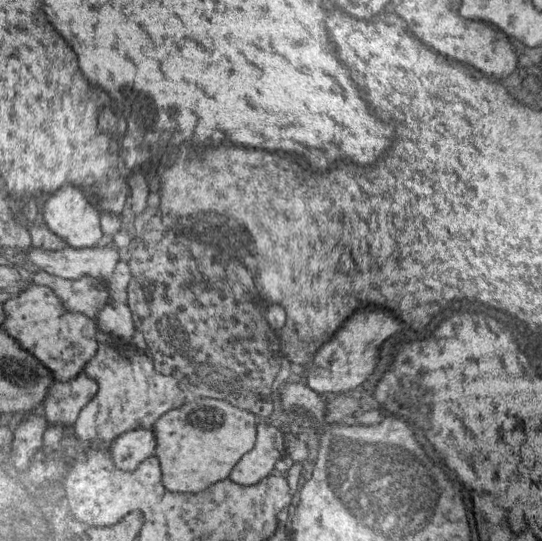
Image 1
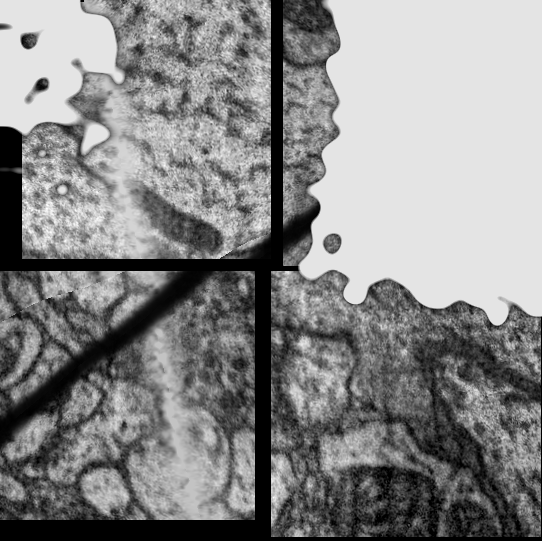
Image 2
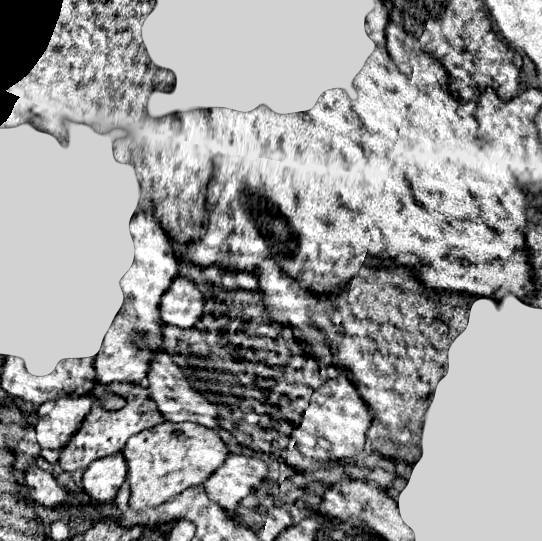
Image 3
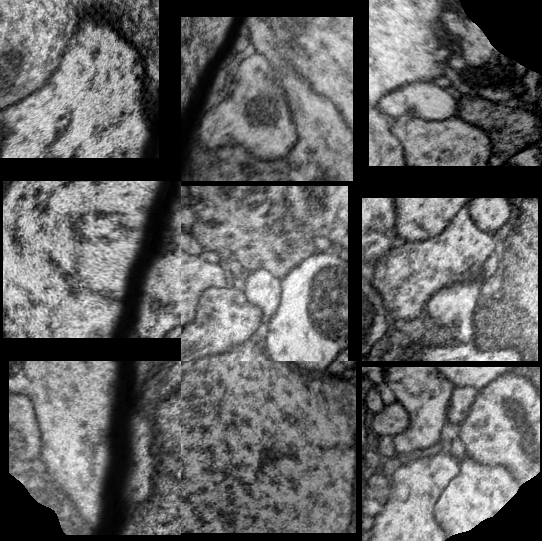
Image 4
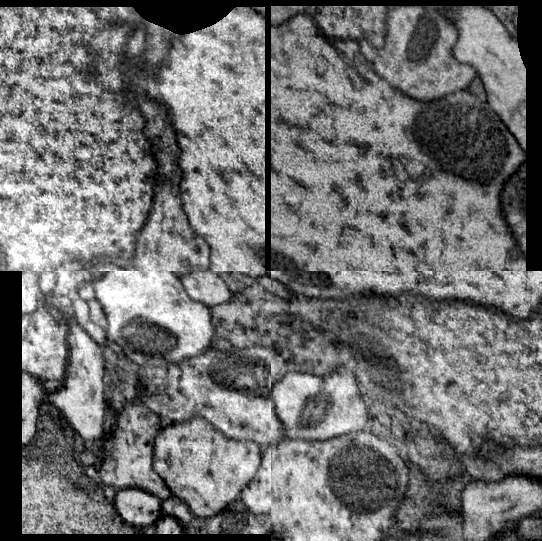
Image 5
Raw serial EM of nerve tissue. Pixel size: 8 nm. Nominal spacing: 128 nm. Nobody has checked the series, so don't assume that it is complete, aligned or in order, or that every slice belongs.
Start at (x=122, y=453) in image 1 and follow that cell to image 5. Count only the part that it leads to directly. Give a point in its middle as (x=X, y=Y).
(x=135, y=508)

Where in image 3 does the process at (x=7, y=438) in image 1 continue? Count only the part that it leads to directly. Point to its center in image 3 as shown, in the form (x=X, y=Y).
(x=41, y=485)

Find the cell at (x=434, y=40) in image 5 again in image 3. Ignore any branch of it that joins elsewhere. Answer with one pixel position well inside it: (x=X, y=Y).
(x=507, y=131)

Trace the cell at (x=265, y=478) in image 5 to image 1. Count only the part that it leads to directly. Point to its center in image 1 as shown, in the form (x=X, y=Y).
(x=256, y=464)

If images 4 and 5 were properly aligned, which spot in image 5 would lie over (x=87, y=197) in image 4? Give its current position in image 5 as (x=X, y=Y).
(x=354, y=191)

